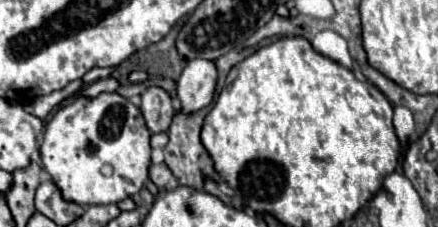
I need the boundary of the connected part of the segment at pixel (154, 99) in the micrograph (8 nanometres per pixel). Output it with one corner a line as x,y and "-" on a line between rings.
148,87
142,93
140,111
142,111
142,115
146,119
146,125
152,133
168,131
168,127
172,123
172,117
174,117
170,95
160,87

